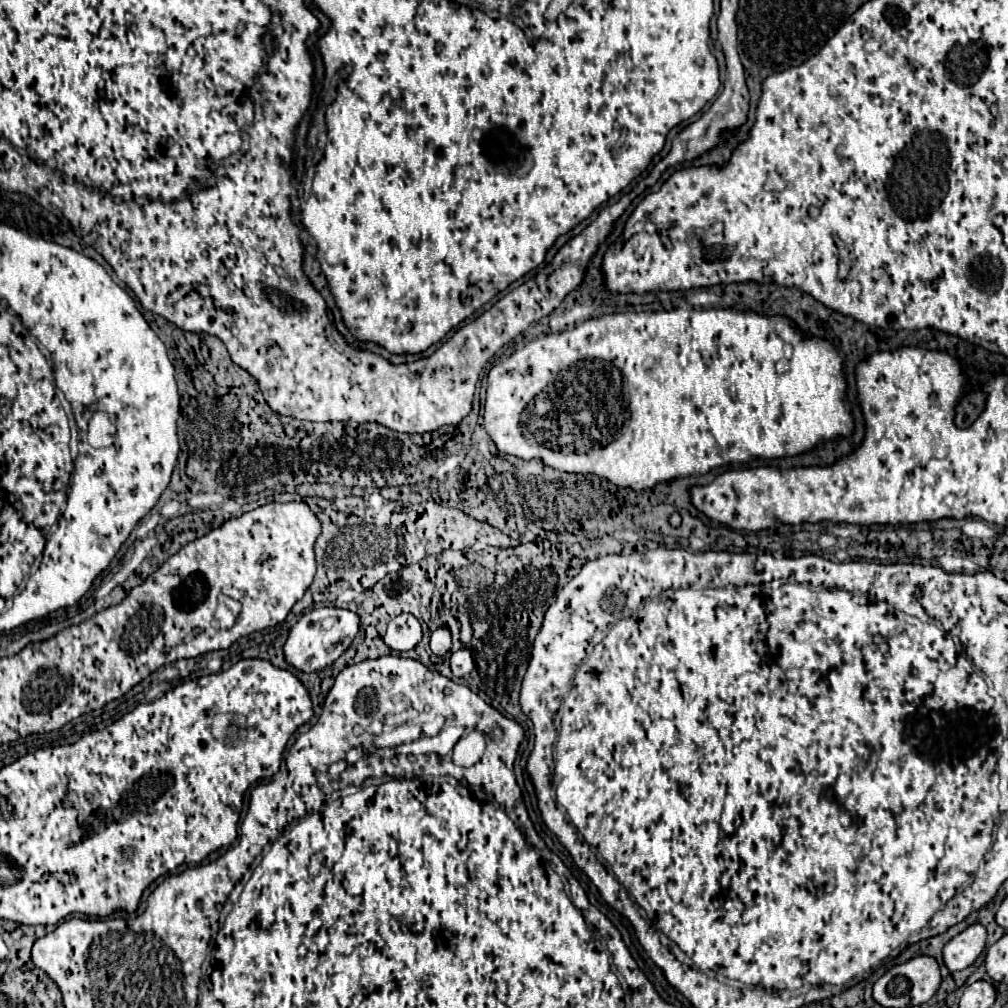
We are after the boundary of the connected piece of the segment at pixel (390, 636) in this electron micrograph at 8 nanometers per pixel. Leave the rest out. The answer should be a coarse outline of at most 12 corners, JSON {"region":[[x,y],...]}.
{"region":[[399,614],[387,626],[385,644],[397,652],[417,646],[421,624]]}

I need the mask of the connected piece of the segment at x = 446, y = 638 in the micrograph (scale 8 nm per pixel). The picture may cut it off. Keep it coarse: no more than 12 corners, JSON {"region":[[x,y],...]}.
{"region":[[449,628],[431,634],[431,650],[443,656],[451,650]]}

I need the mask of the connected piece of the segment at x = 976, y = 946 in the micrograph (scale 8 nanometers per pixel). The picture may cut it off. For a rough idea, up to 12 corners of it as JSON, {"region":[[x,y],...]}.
{"region":[[971,924],[943,948],[949,970],[971,966],[987,930]]}

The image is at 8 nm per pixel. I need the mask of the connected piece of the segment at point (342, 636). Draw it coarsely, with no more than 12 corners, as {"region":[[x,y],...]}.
{"region":[[345,608],[301,616],[285,658],[303,672],[331,666],[359,632]]}

